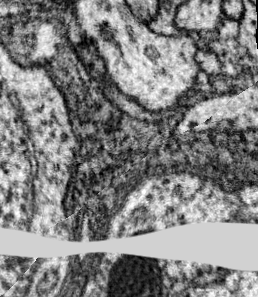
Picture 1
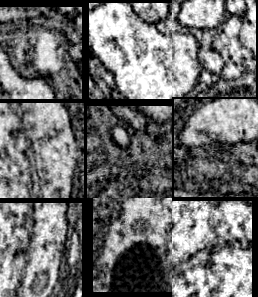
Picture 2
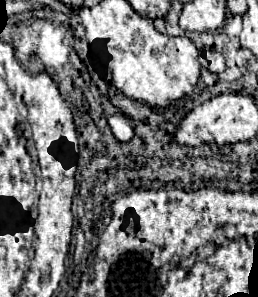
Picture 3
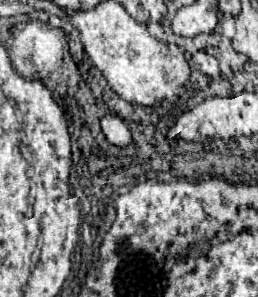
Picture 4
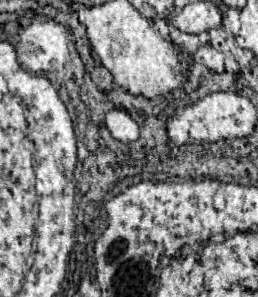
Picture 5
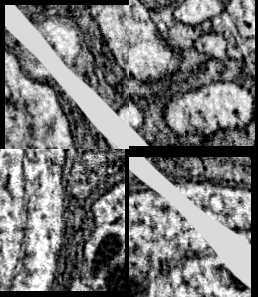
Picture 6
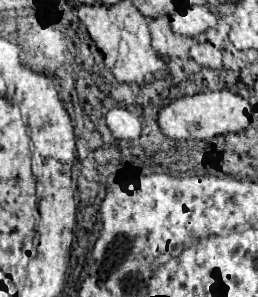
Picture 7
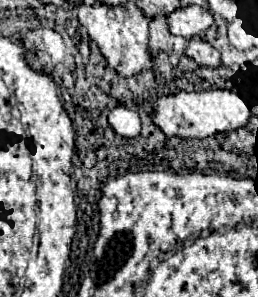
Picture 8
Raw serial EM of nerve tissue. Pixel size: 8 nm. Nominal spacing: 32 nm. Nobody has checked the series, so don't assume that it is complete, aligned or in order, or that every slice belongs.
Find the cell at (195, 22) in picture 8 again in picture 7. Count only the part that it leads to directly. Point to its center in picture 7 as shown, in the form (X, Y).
(191, 21)

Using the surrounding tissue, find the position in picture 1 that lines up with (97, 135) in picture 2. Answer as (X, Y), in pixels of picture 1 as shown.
(92, 123)

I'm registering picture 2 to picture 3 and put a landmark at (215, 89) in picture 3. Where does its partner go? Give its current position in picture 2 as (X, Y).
(213, 87)

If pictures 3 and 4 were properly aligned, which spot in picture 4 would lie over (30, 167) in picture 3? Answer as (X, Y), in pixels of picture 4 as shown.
(24, 171)

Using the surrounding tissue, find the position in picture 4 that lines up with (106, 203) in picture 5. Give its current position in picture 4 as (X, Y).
(112, 199)

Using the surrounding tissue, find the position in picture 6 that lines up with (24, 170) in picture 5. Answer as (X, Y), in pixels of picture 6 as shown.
(15, 169)

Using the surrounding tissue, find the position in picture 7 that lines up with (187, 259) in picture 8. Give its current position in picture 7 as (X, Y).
(187, 259)

